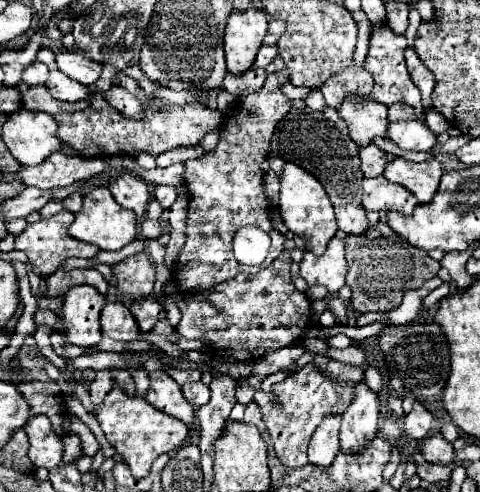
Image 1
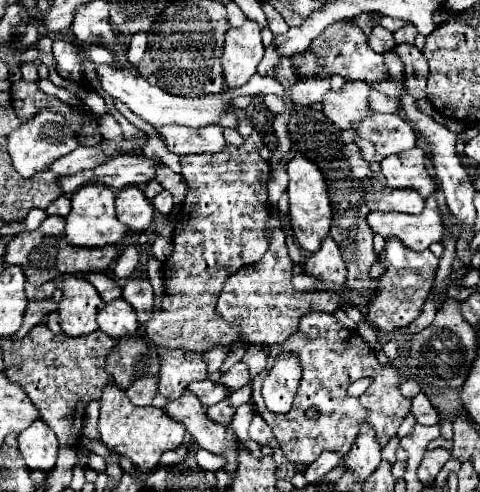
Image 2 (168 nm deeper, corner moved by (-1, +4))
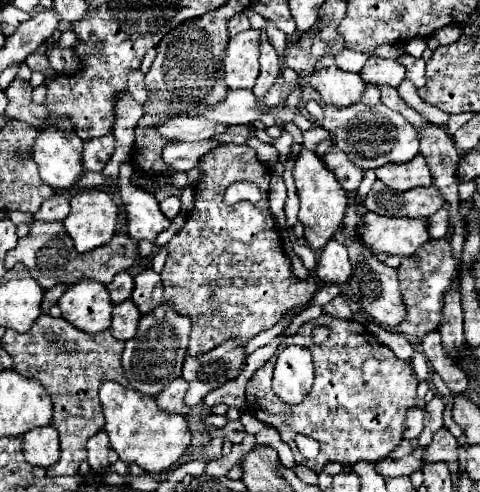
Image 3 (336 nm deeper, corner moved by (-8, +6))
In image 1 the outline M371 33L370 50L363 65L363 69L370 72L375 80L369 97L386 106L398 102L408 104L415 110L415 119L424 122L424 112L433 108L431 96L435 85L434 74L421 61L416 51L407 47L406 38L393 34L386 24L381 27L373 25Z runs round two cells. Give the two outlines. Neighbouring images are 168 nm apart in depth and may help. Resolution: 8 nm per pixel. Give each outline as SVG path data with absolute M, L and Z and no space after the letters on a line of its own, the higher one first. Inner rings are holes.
M386 24L381 25L381 27L373 25L371 33L371 38L369 40L370 50L368 51L368 57L363 65L363 69L370 72L375 80L374 87L372 87L369 97L371 100L380 102L386 106L398 102L408 104L408 106L412 106L412 109L415 110L415 119L424 122L425 110L422 107L420 91L413 85L405 61L405 50L407 48L406 38L393 34L392 30L389 30L389 26Z
M412 47L406 48L405 61L412 83L420 91L422 107L425 111L430 110L433 108L431 96L435 85L434 74L425 66Z

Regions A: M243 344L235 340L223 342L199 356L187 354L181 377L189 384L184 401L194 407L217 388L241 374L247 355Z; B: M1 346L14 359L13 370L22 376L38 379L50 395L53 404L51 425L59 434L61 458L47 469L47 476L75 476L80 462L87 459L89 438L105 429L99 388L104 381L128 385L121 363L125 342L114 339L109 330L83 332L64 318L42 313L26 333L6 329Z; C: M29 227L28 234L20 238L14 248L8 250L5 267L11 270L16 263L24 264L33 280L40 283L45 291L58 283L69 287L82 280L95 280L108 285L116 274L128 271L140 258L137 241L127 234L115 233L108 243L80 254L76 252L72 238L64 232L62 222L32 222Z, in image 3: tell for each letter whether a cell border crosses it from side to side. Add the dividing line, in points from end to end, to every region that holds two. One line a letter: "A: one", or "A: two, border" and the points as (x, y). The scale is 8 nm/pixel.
A: one
B: one
C: one

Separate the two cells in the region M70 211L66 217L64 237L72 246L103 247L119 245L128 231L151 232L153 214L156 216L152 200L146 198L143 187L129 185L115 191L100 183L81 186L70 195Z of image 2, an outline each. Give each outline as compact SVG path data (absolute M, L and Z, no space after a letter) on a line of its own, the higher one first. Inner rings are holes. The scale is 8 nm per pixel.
M100 183L81 186L70 195L70 211L66 217L64 237L72 246L103 247L119 245L128 227L119 221L115 209L116 191Z
M129 185L116 191L115 209L117 218L135 233L151 232L153 214L156 216L152 200L146 198L143 187Z

